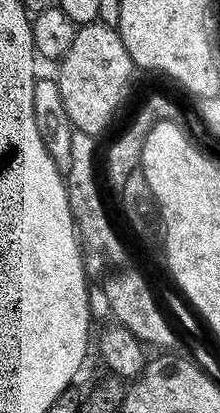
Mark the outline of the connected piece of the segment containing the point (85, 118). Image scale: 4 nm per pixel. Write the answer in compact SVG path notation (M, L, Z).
M104 22L85 23L74 34L72 47L59 61L60 70L56 73L61 98L66 114L73 124L74 130L88 132L89 135L99 137L100 132L111 122L120 106L128 96L136 67L131 59L128 48L125 48L123 38L113 26L106 26Z

